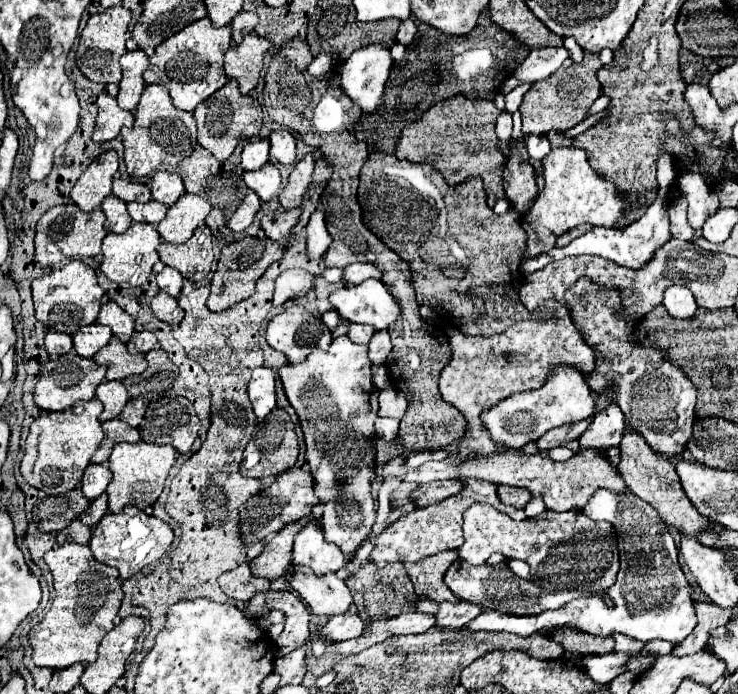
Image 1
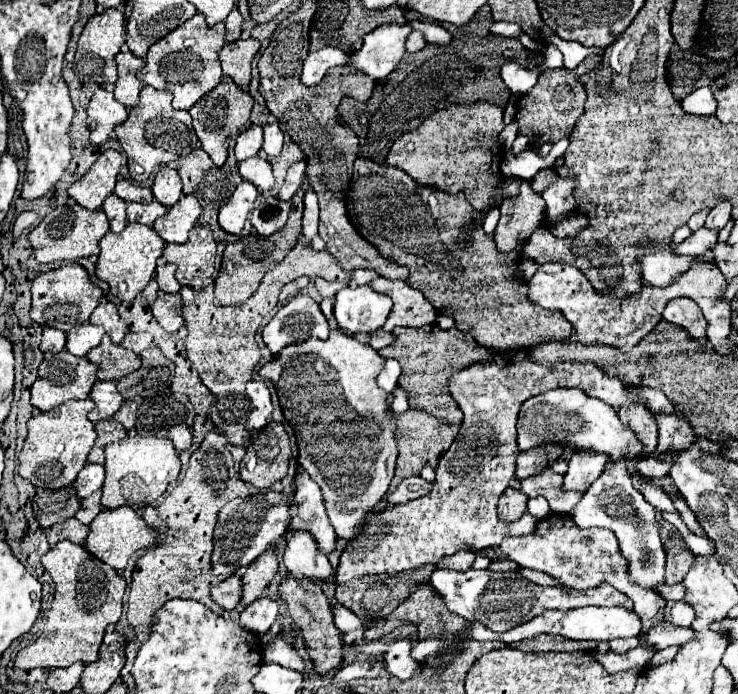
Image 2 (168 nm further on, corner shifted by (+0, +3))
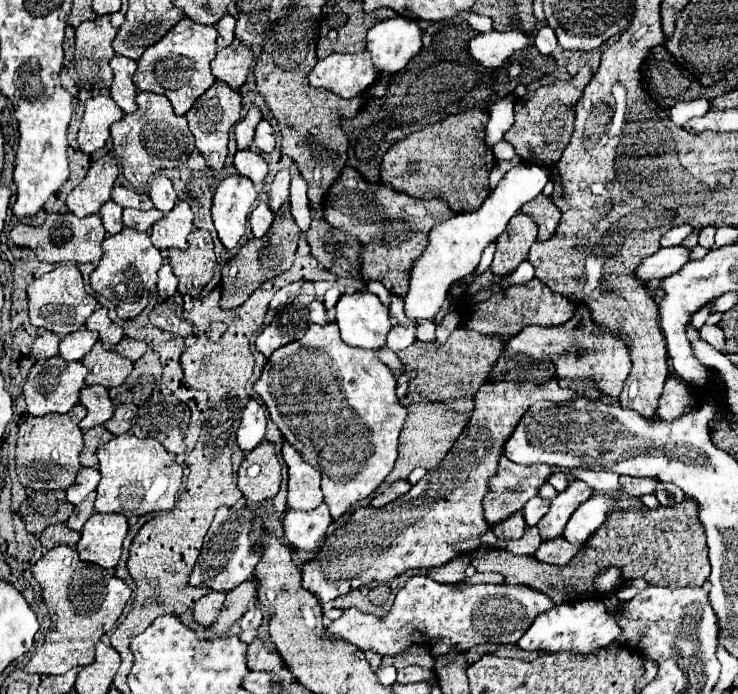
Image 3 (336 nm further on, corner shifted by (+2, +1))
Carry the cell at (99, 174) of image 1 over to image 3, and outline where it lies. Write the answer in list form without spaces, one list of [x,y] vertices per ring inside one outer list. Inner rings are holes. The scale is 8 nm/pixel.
[[[103,155],[91,163],[85,179],[67,195],[67,207],[77,217],[93,215],[101,205],[111,199],[111,189],[117,179],[119,167],[111,155]]]

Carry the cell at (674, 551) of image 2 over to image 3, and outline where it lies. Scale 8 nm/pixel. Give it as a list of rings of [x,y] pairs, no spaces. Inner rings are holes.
[[[687,499],[675,507],[657,507],[647,509],[645,505],[619,509],[609,515],[609,519],[597,529],[587,541],[585,547],[573,557],[565,567],[545,565],[533,557],[509,555],[509,551],[489,549],[485,555],[479,555],[471,561],[477,571],[497,571],[505,577],[507,585],[527,585],[539,591],[545,591],[559,605],[563,601],[579,599],[603,599],[593,591],[593,575],[603,567],[617,565],[623,571],[623,579],[645,579],[649,585],[661,587],[685,587],[685,585],[703,585],[709,577],[711,565],[707,559],[707,543],[701,521],[697,519],[697,505]],[[561,583],[573,585],[577,593],[561,595]]]

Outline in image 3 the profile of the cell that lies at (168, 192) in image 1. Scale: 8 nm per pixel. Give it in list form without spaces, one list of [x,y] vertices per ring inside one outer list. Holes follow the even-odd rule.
[[[157,175],[151,183],[149,189],[149,197],[153,201],[153,207],[161,209],[163,213],[169,213],[173,209],[173,205],[177,203],[177,195],[173,189],[173,183],[167,175]]]

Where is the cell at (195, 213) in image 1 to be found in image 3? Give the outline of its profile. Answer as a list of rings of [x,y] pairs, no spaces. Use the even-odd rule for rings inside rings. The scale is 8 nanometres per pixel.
[[[177,201],[175,207],[151,227],[151,243],[157,249],[185,249],[187,235],[193,231],[193,211],[187,201]]]

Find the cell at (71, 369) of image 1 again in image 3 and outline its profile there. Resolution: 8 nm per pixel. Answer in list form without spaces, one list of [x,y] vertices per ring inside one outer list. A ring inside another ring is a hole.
[[[59,355],[51,357],[45,363],[35,363],[27,375],[27,383],[23,387],[27,411],[31,415],[47,415],[47,413],[67,413],[75,403],[79,403],[79,393],[85,385],[87,369],[83,363],[73,361],[67,363]]]

